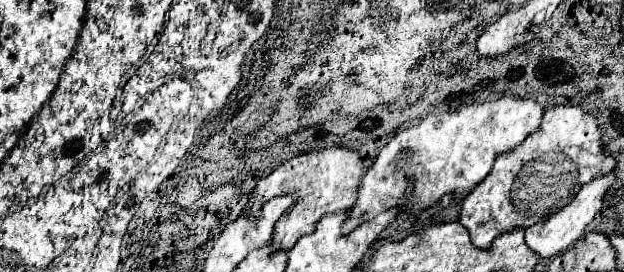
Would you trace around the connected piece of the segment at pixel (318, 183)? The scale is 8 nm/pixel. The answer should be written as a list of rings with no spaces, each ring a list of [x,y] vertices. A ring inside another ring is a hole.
[[[334,146],[334,148],[326,148],[326,150],[318,150],[318,152],[310,152],[310,154],[300,154],[292,160],[288,160],[286,164],[278,166],[270,176],[262,178],[256,186],[256,190],[250,194],[250,204],[252,208],[246,210],[246,214],[250,216],[258,216],[260,210],[262,210],[262,204],[266,200],[270,200],[272,196],[278,196],[278,194],[298,194],[298,202],[286,212],[282,214],[282,218],[278,220],[276,230],[288,230],[288,228],[294,228],[296,234],[290,234],[290,238],[294,240],[294,244],[298,242],[298,238],[306,236],[306,234],[312,234],[316,230],[316,222],[324,216],[324,214],[330,214],[330,212],[338,212],[338,210],[350,210],[356,202],[356,192],[358,192],[358,186],[362,182],[362,176],[366,172],[366,166],[364,166],[364,158],[354,152],[354,150],[348,150],[348,148],[340,148],[340,146]],[[290,212],[298,212],[294,216],[294,226],[288,224],[288,214]]]

